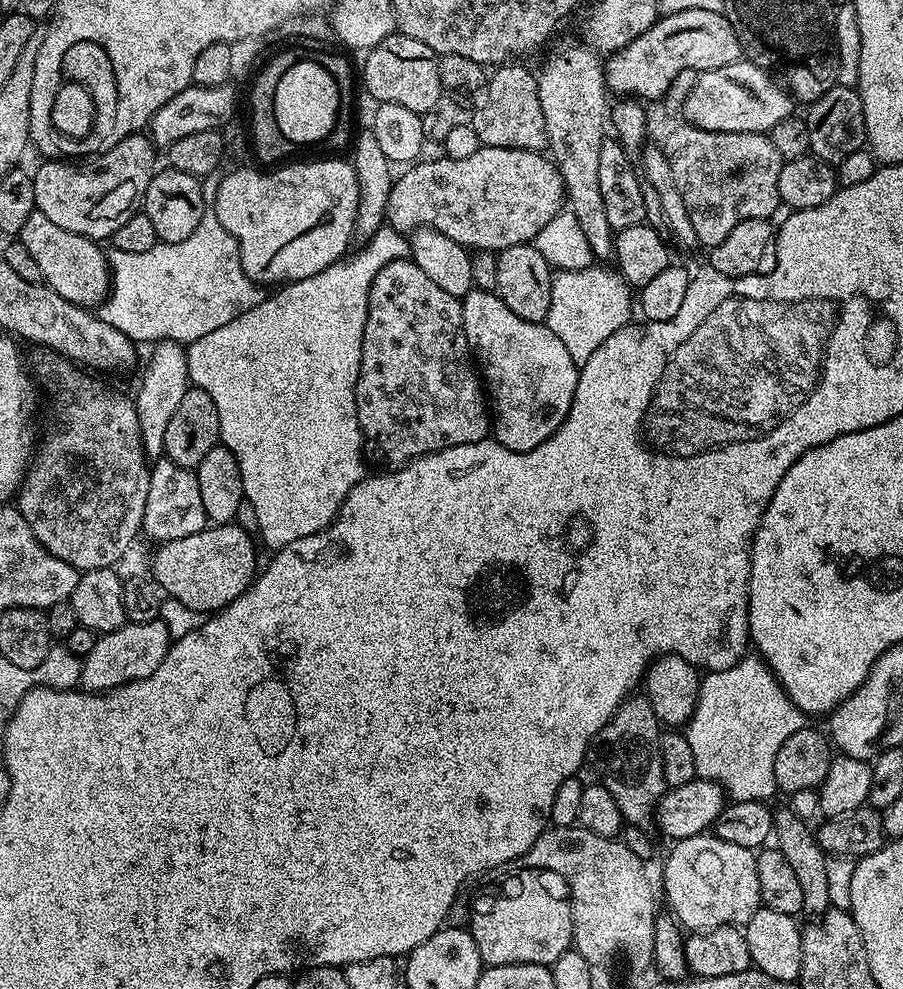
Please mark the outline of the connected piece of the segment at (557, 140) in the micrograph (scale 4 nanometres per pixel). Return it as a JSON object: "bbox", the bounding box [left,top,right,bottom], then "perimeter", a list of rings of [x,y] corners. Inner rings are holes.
{"bbox":[538,42,614,262],"perimeter":[[[579,42],[580,44],[564,44],[548,61],[544,64],[544,73],[541,71],[538,76],[538,102],[542,102],[542,118],[546,118],[546,134],[548,135],[547,151],[550,153],[550,159],[556,165],[556,169],[560,172],[560,177],[564,180],[564,191],[566,193],[567,203],[570,205],[570,210],[576,218],[578,224],[582,226],[582,232],[586,234],[586,242],[590,242],[590,250],[593,257],[597,261],[604,262],[604,260],[613,255],[614,252],[614,229],[610,226],[610,222],[606,218],[606,206],[602,202],[602,186],[598,186],[598,158],[602,158],[602,146],[606,139],[606,125],[610,120],[610,89],[604,83],[604,64],[601,57],[597,55],[593,49],[589,48],[587,43]]]}

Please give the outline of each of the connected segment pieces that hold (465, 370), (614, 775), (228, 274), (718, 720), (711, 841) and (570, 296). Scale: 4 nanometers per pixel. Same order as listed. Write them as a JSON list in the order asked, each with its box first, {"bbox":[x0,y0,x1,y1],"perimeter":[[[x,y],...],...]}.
[{"bbox":[356,260,490,466],"perimeter":[[[395,260],[376,275],[376,281],[372,283],[372,293],[368,299],[368,313],[366,314],[366,330],[362,338],[362,362],[358,370],[358,382],[356,383],[356,405],[358,406],[358,422],[360,430],[369,449],[372,448],[384,460],[389,460],[389,465],[400,466],[409,460],[415,460],[417,456],[425,456],[427,452],[441,452],[443,448],[450,446],[462,446],[470,442],[487,440],[490,436],[490,404],[486,399],[485,389],[482,387],[481,377],[478,375],[477,365],[470,355],[466,330],[462,326],[461,301],[457,297],[446,294],[438,282],[431,278],[416,265],[415,260]]]},{"bbox":[590,694,669,833],"perimeter":[[[633,694],[621,702],[590,745],[590,761],[597,770],[599,783],[614,794],[614,802],[618,802],[618,810],[625,821],[647,833],[654,828],[656,803],[669,789],[662,774],[661,731],[660,720],[654,714],[647,696]]]},{"bbox":[96,210,266,344],"perimeter":[[[212,210],[204,212],[197,229],[182,242],[157,242],[145,253],[127,253],[115,248],[107,253],[107,260],[111,286],[107,297],[97,307],[96,315],[138,344],[153,344],[162,340],[192,343],[211,331],[218,330],[227,322],[232,322],[239,314],[253,309],[266,298],[263,287],[253,282],[242,268],[237,240],[218,222],[215,211]]]},{"bbox":[685,654,807,801],"perimeter":[[[748,654],[733,667],[705,673],[701,677],[698,702],[686,726],[685,736],[693,751],[699,779],[722,785],[733,801],[765,801],[778,790],[774,778],[774,757],[778,754],[779,747],[791,734],[796,734],[807,724],[807,715],[794,706],[767,664],[757,655]]]},{"bbox":[662,834,761,933],"perimeter":[[[701,834],[699,836],[691,836],[685,840],[675,841],[671,845],[672,849],[668,852],[668,861],[664,864],[664,896],[662,892],[662,900],[668,903],[667,911],[676,917],[676,923],[681,929],[687,930],[689,933],[708,932],[712,928],[718,926],[726,926],[727,924],[735,924],[737,926],[747,925],[748,919],[761,908],[760,891],[758,890],[758,866],[756,865],[756,852],[746,846],[734,846],[734,842],[722,842],[722,838],[718,838],[714,834]]]},{"bbox":[546,266,634,366],"perimeter":[[[608,266],[557,271],[552,278],[550,314],[546,323],[554,334],[558,334],[562,346],[566,346],[570,358],[574,358],[578,366],[587,362],[590,354],[594,354],[610,334],[626,327],[634,316],[633,289],[611,267],[604,267]]]}]

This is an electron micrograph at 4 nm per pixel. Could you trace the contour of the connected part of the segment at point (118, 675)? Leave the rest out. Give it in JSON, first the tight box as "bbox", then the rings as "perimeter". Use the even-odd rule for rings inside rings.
{"bbox":[81,619,172,694],"perimeter":[[[161,619],[154,622],[126,622],[116,631],[101,633],[90,654],[81,661],[81,687],[88,692],[103,694],[136,680],[144,680],[158,670],[172,645],[169,630]]]}

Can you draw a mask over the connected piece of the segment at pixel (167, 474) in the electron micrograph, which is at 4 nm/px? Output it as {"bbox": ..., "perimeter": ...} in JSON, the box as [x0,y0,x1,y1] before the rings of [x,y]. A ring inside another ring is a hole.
{"bbox":[143,458,209,542],"perimeter":[[[161,458],[151,467],[150,490],[146,494],[146,514],[144,515],[143,535],[156,542],[186,538],[201,532],[209,523],[202,506],[202,493],[198,490],[195,471],[183,468],[173,460]]]}

